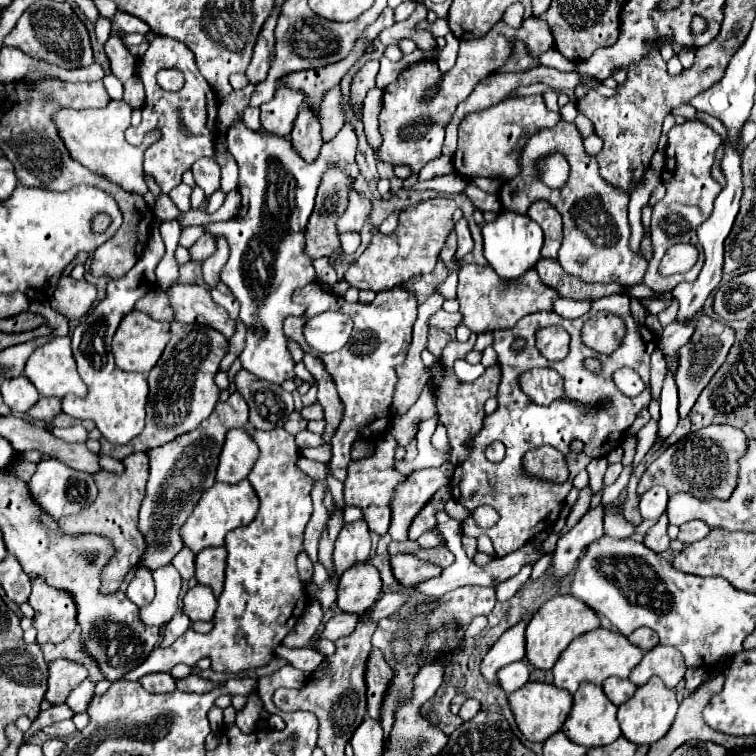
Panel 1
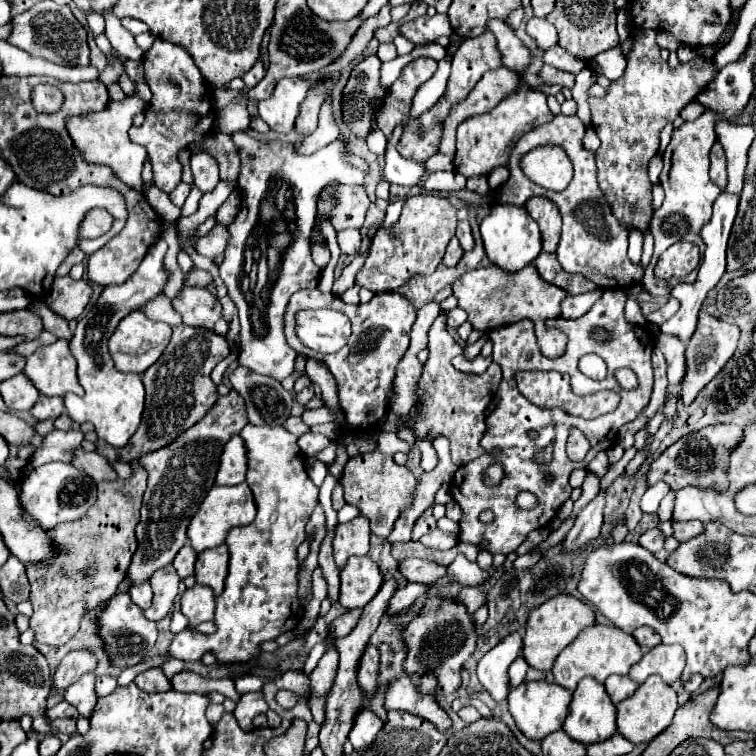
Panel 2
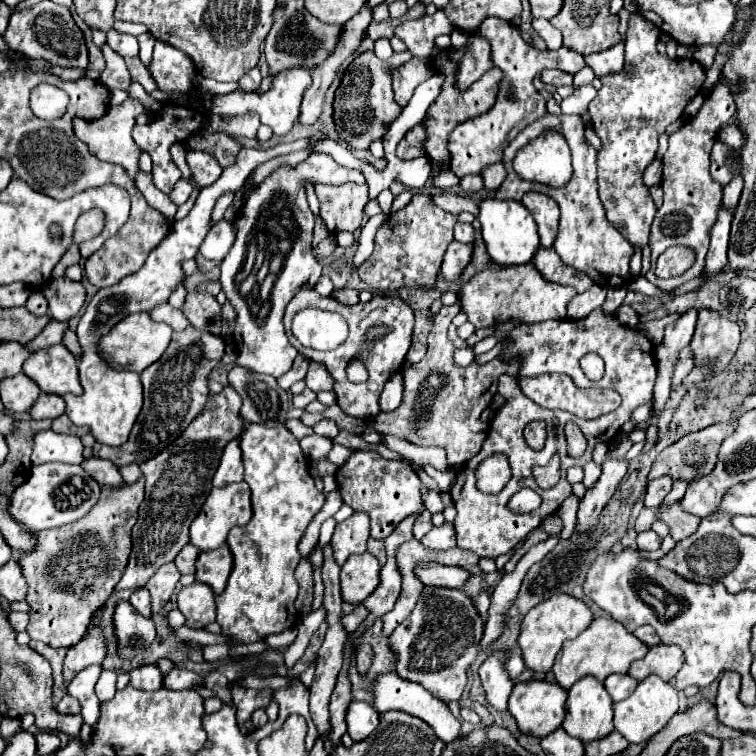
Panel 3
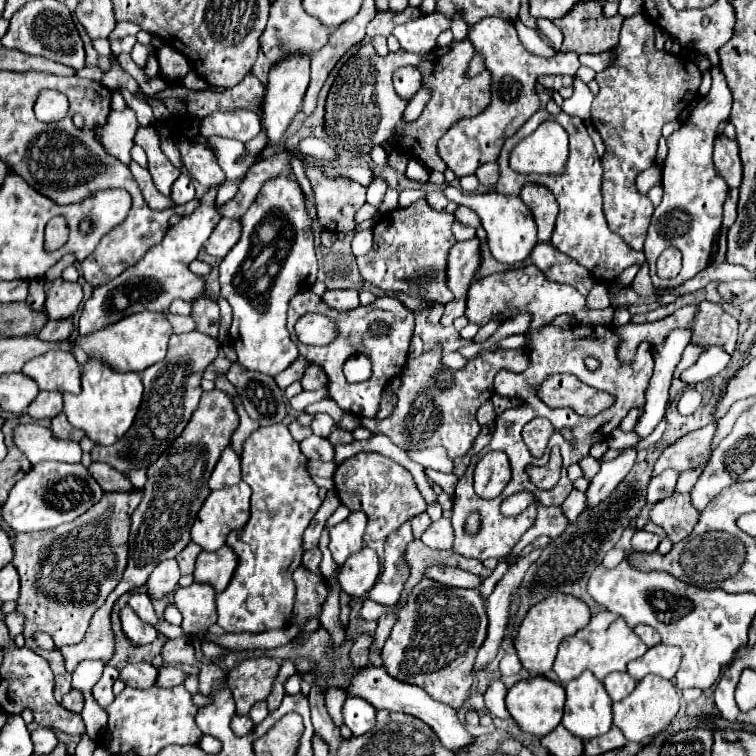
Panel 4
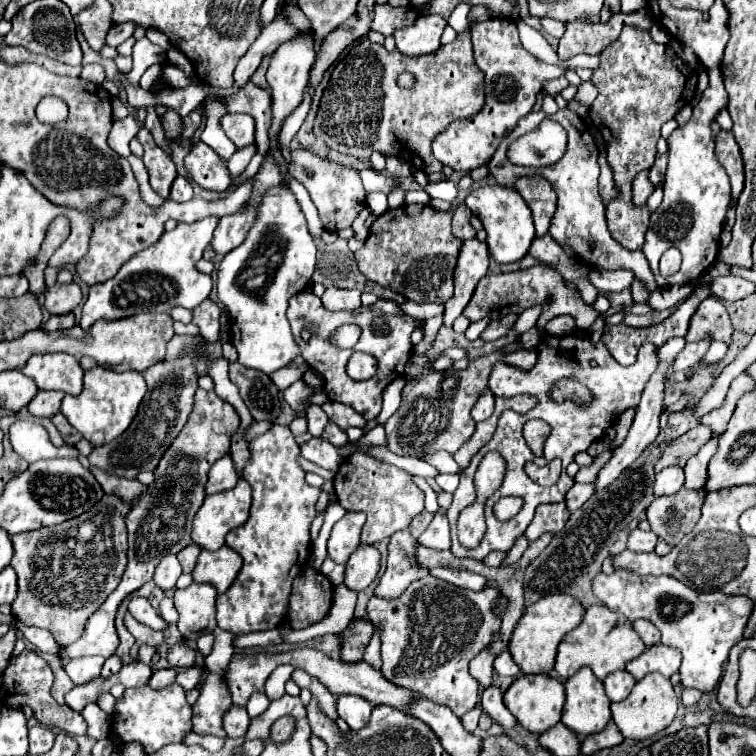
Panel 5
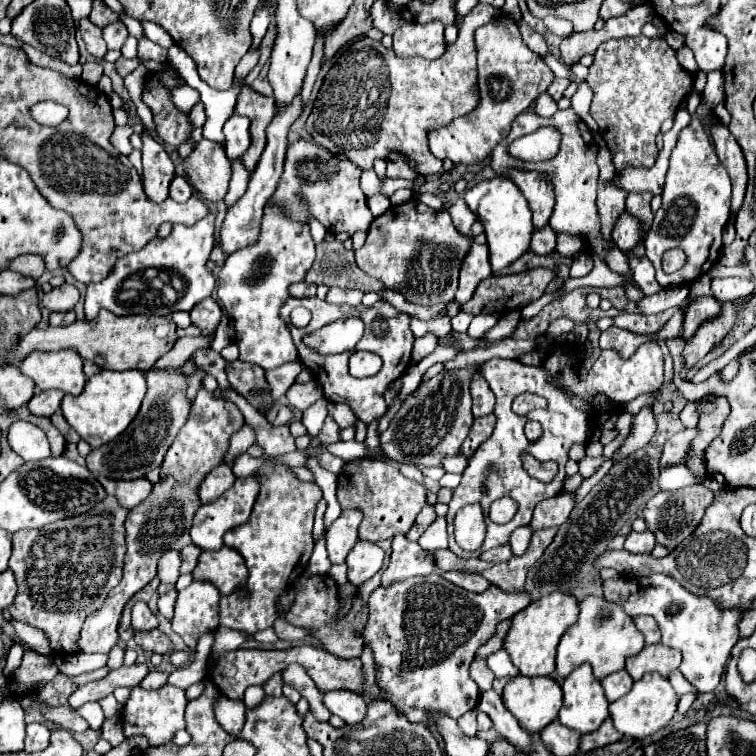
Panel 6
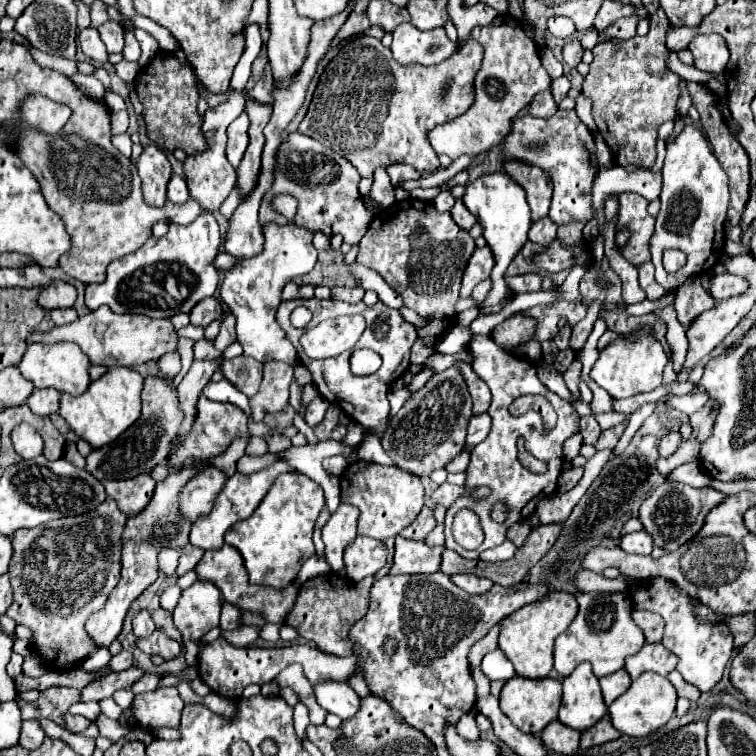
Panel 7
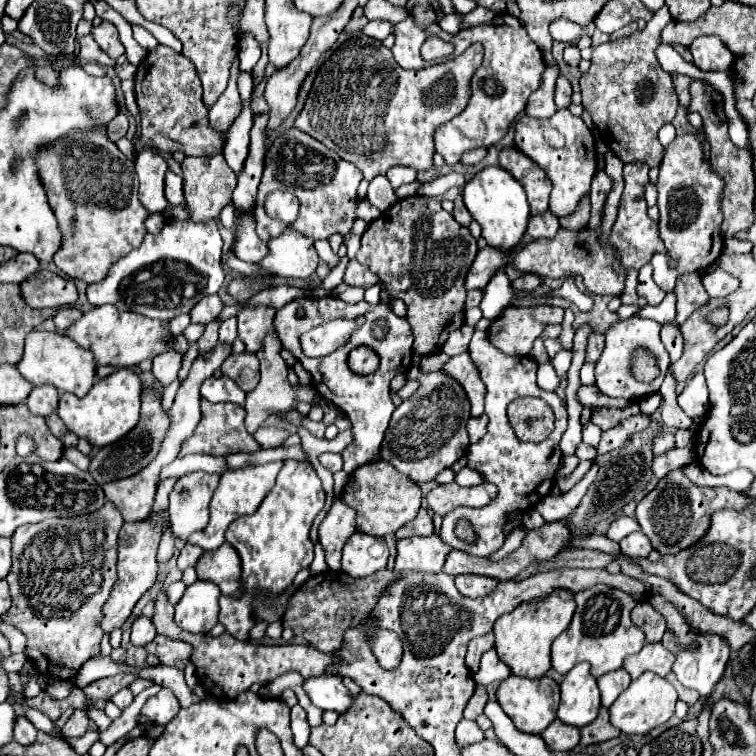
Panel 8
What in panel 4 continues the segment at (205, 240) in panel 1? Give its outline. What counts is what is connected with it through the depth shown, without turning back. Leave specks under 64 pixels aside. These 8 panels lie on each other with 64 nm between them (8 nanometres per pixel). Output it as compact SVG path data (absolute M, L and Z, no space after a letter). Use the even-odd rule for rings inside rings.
M222 218L214 228L212 236L208 238L208 242L204 244L204 248L208 254L224 258L236 244L236 240L240 240L240 220Z

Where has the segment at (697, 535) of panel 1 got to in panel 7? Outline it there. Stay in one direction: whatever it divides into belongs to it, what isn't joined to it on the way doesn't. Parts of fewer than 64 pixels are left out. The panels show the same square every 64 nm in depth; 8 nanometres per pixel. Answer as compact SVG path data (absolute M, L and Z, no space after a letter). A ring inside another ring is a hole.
M664 480L640 506L638 518L644 524L644 530L654 538L654 546L666 550L666 552L676 552L682 544L692 540L696 532L702 530L706 514L716 506L722 504L728 498L728 494L718 492L714 488L692 488L688 484L672 484L672 480Z

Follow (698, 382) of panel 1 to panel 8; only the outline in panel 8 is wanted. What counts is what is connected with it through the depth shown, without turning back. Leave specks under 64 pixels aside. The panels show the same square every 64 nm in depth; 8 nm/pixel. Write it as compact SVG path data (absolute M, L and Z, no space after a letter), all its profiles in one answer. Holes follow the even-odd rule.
M686 272L684 276L678 276L678 280L676 280L676 298L678 298L676 320L682 324L698 306L706 304L710 296L706 294L706 290L702 286L700 274L698 272L690 272L690 274Z

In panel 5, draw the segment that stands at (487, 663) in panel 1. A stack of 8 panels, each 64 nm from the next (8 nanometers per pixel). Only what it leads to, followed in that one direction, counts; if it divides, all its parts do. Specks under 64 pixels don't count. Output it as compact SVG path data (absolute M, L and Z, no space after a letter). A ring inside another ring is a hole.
M490 686L482 694L482 710L504 730L514 730L518 726L516 718L510 714L510 710L502 702L502 692L496 686Z

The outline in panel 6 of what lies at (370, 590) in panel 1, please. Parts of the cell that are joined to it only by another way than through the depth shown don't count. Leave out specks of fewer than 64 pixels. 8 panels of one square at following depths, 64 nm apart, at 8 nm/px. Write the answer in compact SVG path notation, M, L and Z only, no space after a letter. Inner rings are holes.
M358 540L352 552L346 556L348 564L348 582L354 586L364 584L370 580L384 562L384 550L378 544L372 544L368 540Z

